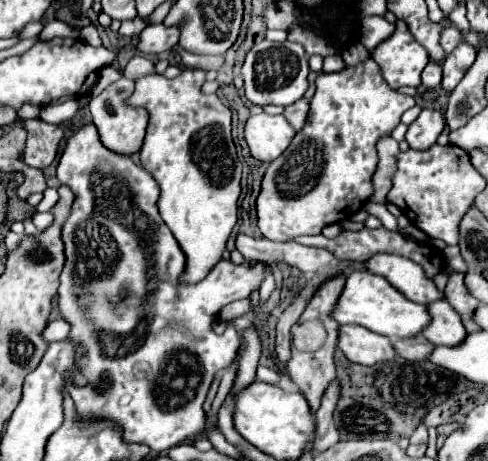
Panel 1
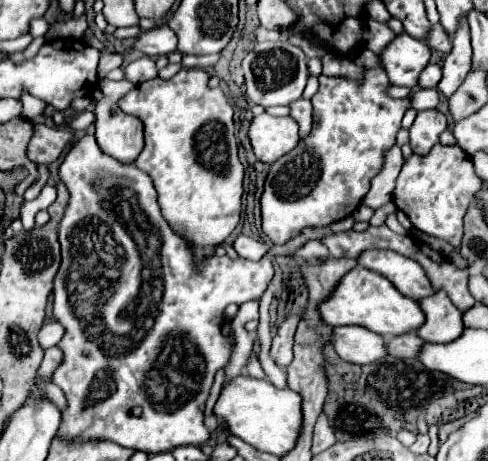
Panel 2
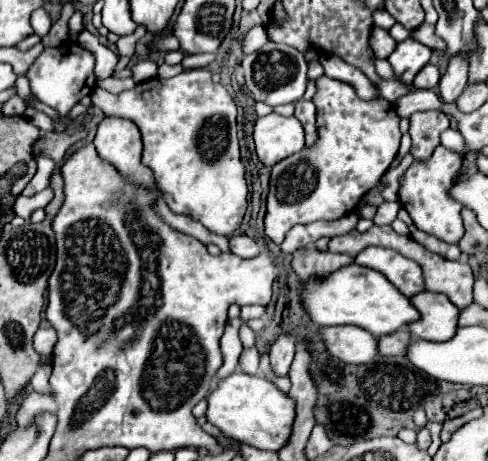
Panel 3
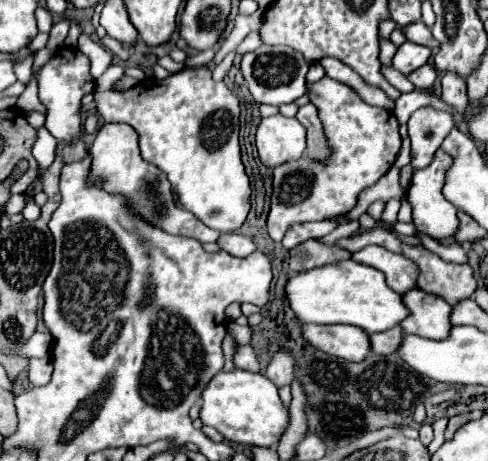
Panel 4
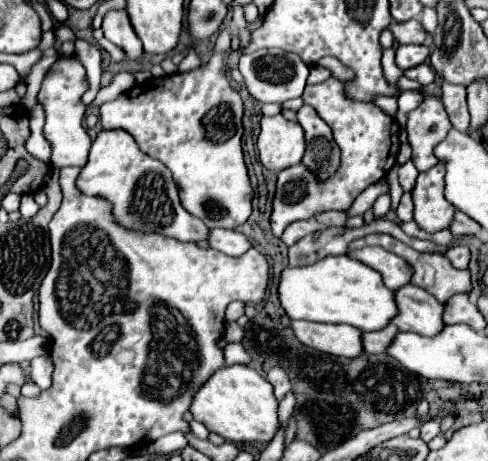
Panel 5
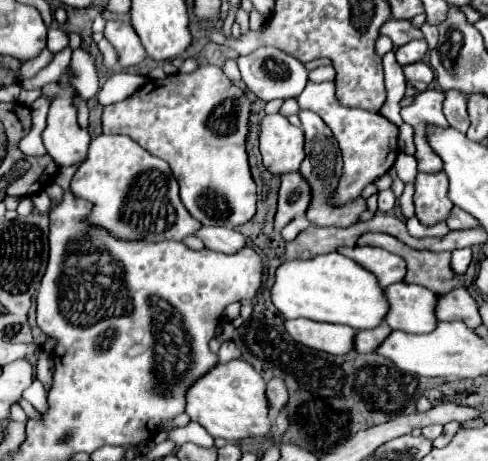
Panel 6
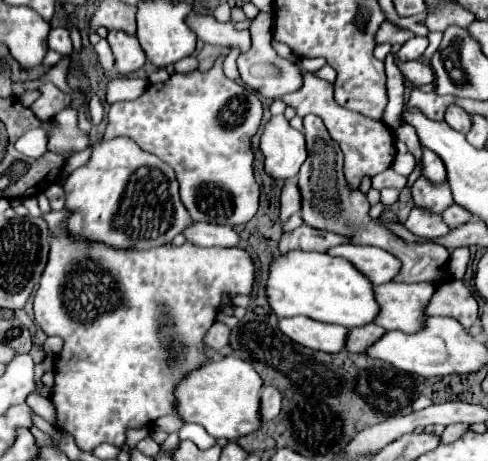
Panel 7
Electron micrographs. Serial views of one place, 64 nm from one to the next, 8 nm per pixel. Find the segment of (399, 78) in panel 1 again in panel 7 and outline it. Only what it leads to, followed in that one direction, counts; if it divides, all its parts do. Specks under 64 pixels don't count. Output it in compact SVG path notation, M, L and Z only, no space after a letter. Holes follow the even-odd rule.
M414 36L412 40L408 40L408 42L396 52L396 56L398 56L400 60L418 60L418 58L422 58L426 46L428 46L428 38Z

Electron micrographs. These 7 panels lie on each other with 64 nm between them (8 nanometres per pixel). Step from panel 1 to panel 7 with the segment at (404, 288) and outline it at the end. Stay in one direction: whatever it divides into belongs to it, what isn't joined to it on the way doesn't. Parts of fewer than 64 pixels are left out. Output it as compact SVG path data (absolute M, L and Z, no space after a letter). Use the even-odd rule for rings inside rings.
M340 244L328 250L330 256L348 258L348 262L362 272L372 284L384 284L390 282L398 270L400 260L396 260L386 250L380 250L376 246L354 246L354 244Z

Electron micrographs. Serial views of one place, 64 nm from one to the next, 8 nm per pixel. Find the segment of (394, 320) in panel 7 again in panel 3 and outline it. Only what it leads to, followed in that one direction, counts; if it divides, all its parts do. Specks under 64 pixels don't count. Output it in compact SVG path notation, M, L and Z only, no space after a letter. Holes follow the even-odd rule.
M418 292L410 298L410 302L420 312L420 320L408 326L412 336L432 342L444 342L454 336L458 328L458 308L452 306L444 294Z

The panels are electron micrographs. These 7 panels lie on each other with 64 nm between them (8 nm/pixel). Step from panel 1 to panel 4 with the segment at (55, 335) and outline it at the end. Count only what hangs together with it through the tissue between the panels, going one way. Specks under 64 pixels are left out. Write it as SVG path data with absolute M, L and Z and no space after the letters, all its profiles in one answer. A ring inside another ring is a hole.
M36 332L18 350L14 350L14 356L44 358L44 356L50 356L50 348L52 348L52 336L50 336L50 332Z

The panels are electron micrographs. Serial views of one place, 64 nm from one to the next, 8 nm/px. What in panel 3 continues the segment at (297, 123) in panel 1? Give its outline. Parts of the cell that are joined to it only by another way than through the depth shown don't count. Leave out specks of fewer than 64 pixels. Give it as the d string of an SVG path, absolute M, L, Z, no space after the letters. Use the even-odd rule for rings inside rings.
M298 100L296 102L296 112L294 116L302 122L304 132L306 132L306 146L316 144L318 140L318 132L316 132L316 106L312 102L306 100Z

